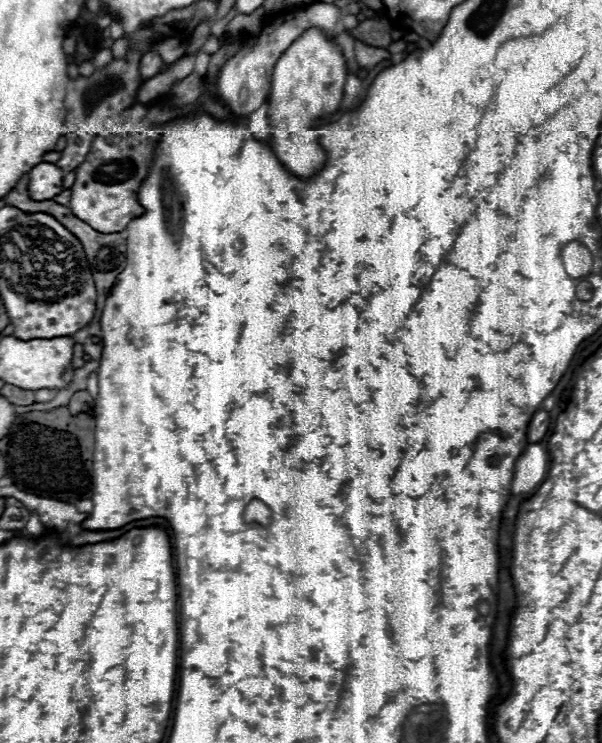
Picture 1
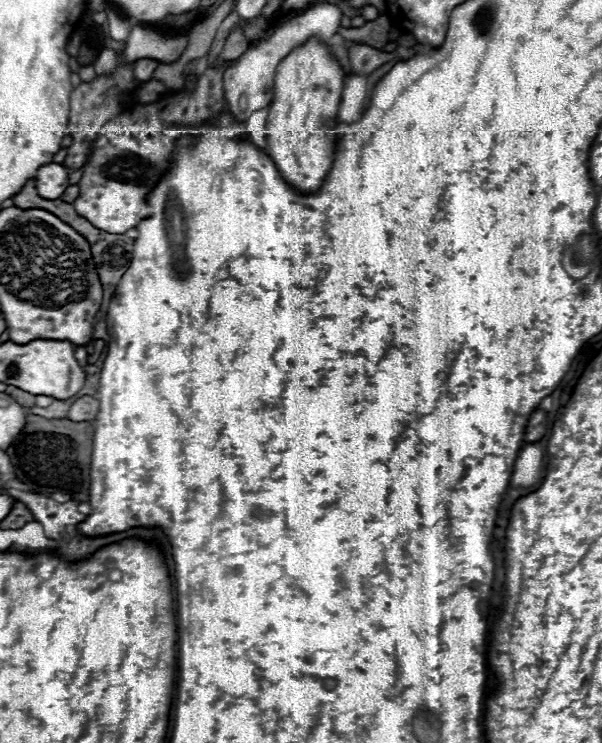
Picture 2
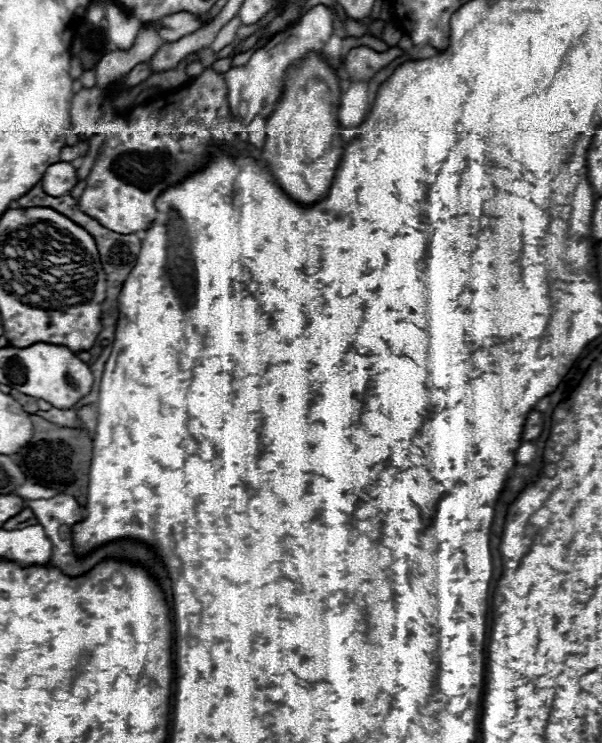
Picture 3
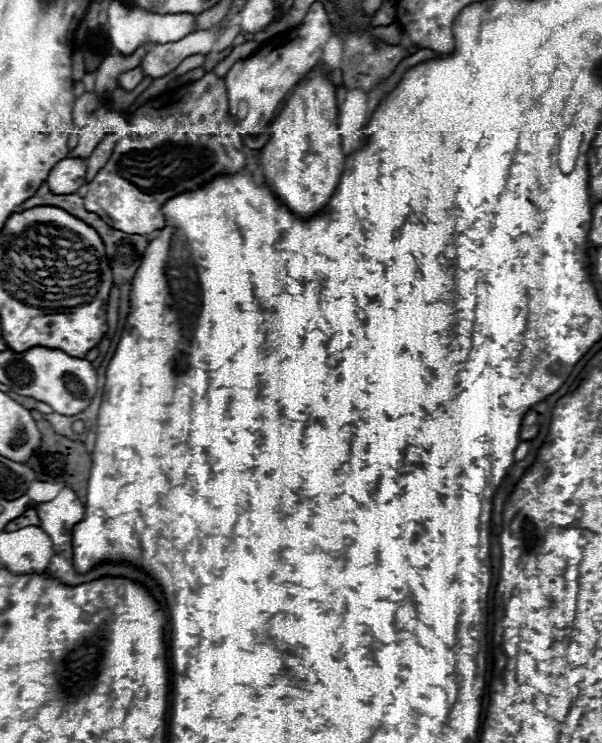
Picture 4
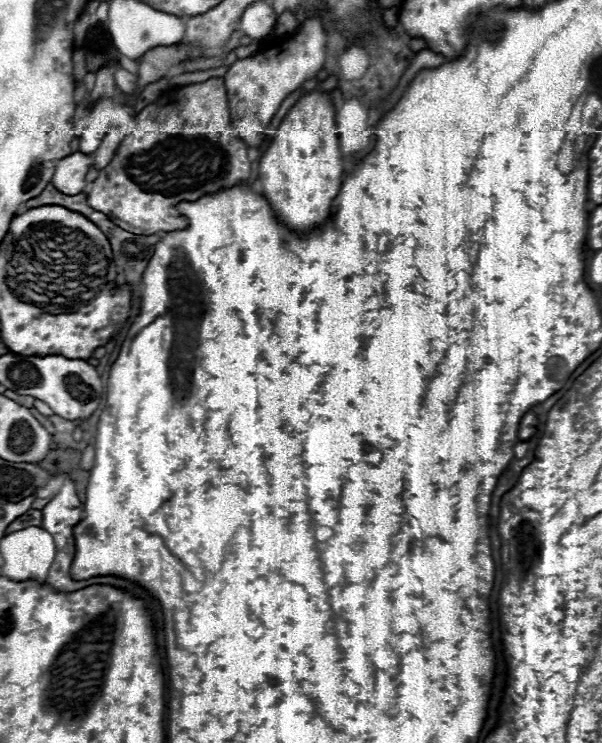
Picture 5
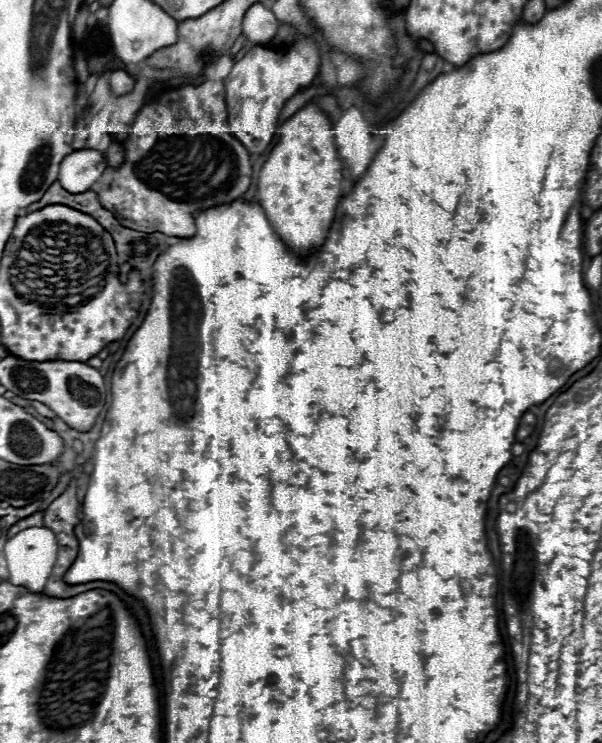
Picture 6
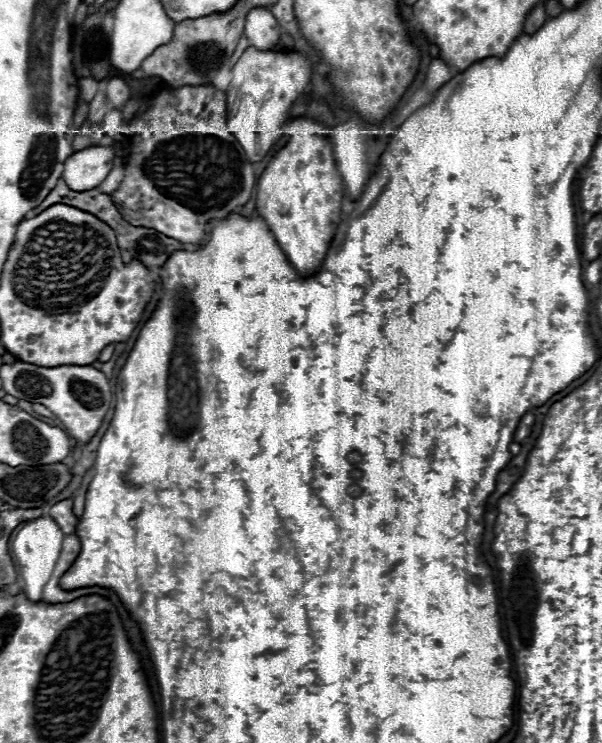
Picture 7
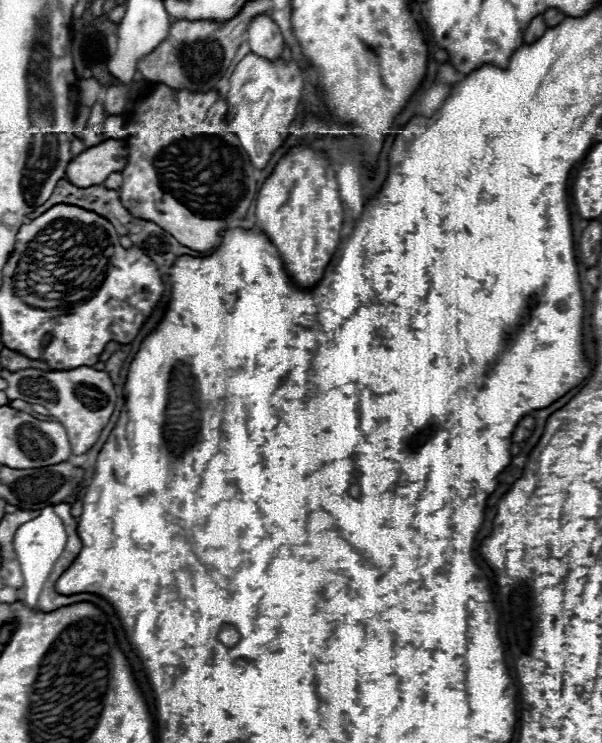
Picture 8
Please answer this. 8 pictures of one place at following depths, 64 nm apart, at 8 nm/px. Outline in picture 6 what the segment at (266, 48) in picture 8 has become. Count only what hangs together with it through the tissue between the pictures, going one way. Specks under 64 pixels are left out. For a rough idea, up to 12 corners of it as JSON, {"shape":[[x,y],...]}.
{"shape":[[252,4],[242,34],[252,44],[266,44],[278,20],[264,4]]}

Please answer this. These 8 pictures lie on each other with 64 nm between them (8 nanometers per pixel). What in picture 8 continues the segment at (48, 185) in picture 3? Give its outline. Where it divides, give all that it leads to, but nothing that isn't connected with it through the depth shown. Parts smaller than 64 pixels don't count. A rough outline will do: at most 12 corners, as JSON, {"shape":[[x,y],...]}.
{"shape":[[106,140],[68,162],[76,188],[102,184],[128,164],[128,148]]}

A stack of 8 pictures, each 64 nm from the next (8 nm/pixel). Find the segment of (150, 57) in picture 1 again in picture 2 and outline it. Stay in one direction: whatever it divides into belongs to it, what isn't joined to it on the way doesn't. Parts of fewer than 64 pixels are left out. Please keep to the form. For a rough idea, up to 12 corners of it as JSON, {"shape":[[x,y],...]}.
{"shape":[[142,58],[134,64],[134,76],[140,82],[150,80],[160,62]]}

